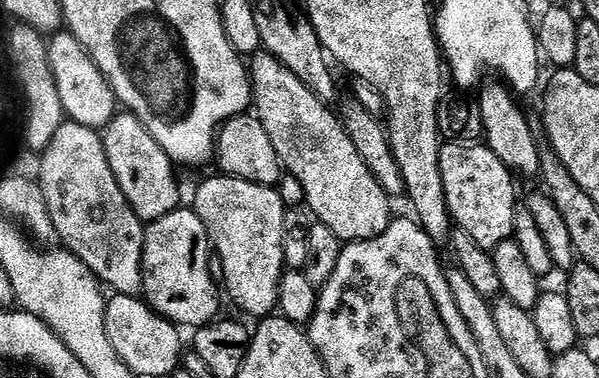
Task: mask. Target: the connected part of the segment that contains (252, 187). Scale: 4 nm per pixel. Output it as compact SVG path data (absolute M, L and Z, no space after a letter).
M219 176L220 178L212 178L209 182L204 182L200 186L200 191L196 194L196 203L194 209L197 216L204 221L204 227L208 229L211 241L214 243L214 250L220 253L220 266L224 269L224 282L228 285L228 294L245 310L248 314L253 314L256 320L263 320L277 309L278 303L281 299L282 285L280 286L280 277L286 274L286 267L284 265L284 239L286 237L286 229L284 230L284 210L286 204L280 198L279 189L271 186L263 186L262 184L254 184L247 182L241 178L230 178L227 176Z

